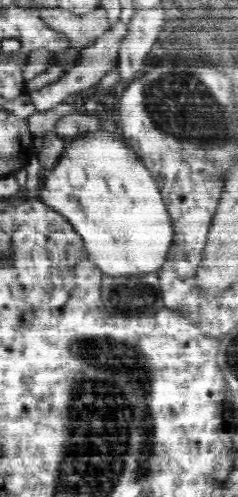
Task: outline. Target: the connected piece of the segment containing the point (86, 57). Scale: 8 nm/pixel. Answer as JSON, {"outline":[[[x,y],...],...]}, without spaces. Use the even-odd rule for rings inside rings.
{"outline":[[[118,21],[118,24],[104,32],[94,43],[81,48],[78,64],[65,71],[60,79],[49,83],[37,91],[32,91],[31,102],[35,105],[35,111],[43,112],[52,109],[55,105],[71,100],[78,92],[85,91],[94,85],[98,85],[107,72],[115,71],[118,63],[120,43],[127,32],[127,25]]]}

